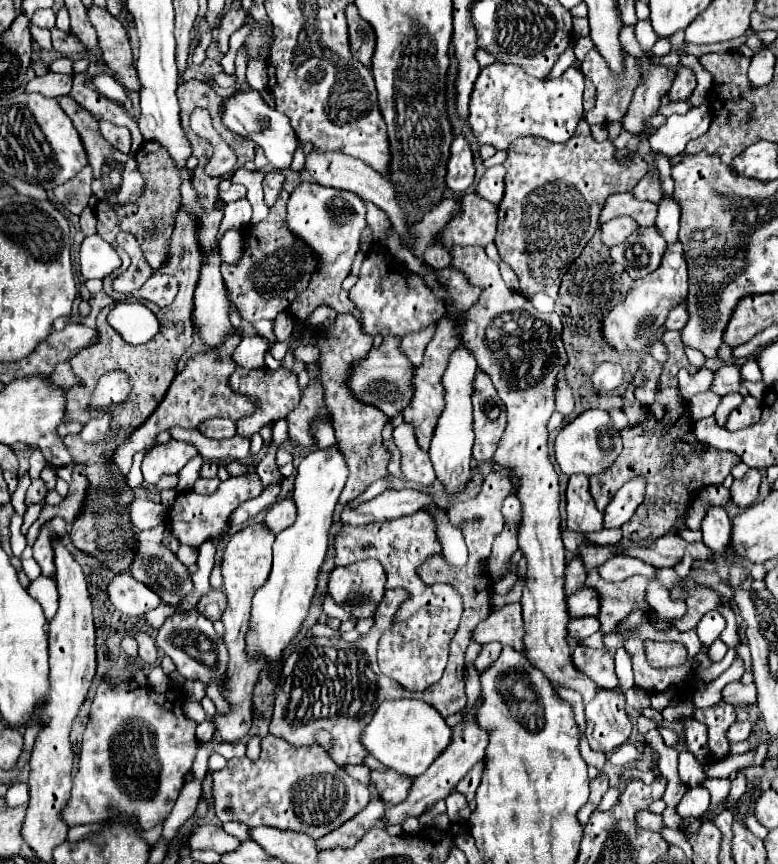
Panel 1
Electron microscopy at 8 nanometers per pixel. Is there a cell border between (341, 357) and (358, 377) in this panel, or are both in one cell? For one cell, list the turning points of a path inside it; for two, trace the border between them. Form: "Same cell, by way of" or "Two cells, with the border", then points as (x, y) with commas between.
Two cells, with the border (373, 346), (367, 355), (352, 363), (352, 368), (348, 371), (346, 385), (356, 401), (381, 410), (388, 419)

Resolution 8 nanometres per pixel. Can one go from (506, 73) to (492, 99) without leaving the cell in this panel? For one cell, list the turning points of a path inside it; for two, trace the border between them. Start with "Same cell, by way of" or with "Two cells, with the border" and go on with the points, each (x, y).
Same cell, by way of (498, 85)

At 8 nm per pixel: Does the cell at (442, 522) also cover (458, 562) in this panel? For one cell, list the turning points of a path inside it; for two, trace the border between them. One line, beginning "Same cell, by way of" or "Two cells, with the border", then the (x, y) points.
Same cell, by way of (453, 542)

